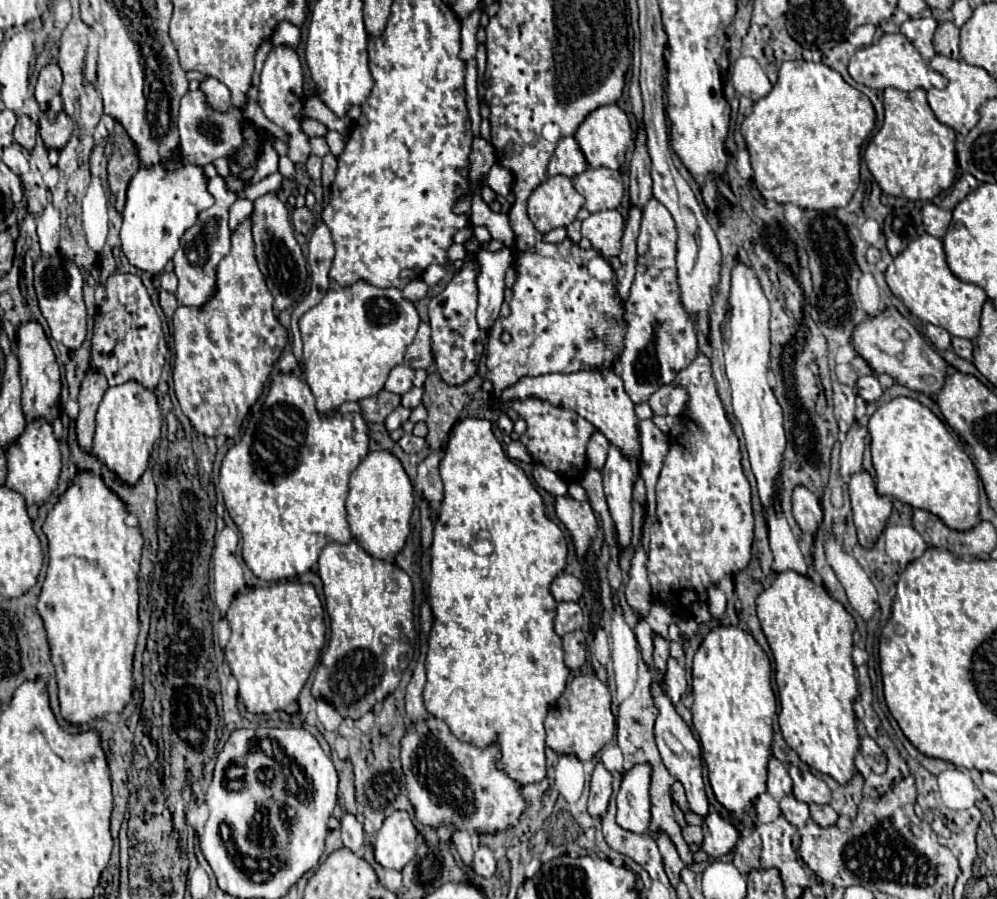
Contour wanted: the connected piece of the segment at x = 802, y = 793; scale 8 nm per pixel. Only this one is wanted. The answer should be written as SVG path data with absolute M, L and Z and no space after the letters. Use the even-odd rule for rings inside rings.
M796 766L788 768L792 782L794 782L794 798L806 804L828 804L830 802L830 788L810 770L800 770Z

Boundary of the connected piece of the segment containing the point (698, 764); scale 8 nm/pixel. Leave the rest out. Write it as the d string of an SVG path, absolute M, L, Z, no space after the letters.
M654 634L652 636L654 640L654 682L652 682L652 698L654 698L654 706L658 710L658 716L656 716L656 722L654 722L654 736L656 736L656 744L658 744L658 750L660 750L660 756L662 756L662 762L664 766L668 768L668 772L678 780L682 782L684 790L686 790L686 798L688 798L688 806L692 812L696 814L702 814L706 816L708 814L708 800L706 800L706 792L704 792L704 782L702 782L702 758L700 758L700 744L696 742L696 738L692 736L690 728L686 726L686 722L678 716L674 704L670 702L664 686L662 686L662 678L664 678L664 672L666 672L666 660L668 660L668 640Z

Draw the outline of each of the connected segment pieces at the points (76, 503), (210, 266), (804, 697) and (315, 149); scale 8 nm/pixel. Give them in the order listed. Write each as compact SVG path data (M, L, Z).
M80 470L44 522L50 562L36 608L44 620L48 642L52 646L60 710L62 718L68 722L90 722L94 718L104 718L110 712L122 710L122 706L126 706L132 698L132 656L140 632L138 570L144 538L138 526L126 526L126 516L126 504L104 484L102 476Z
M216 176L210 180L210 194L214 194L216 204L208 210L202 210L202 214L198 214L196 224L190 230L186 230L178 252L174 254L174 272L178 276L176 298L182 306L200 308L212 298L216 290L216 268L220 260L230 252L232 232L228 228L228 208L240 198L240 192L230 190L226 186L226 180L222 176Z
M792 570L780 572L756 598L756 606L758 620L774 654L780 700L778 722L784 740L812 770L826 772L836 782L850 782L856 772L854 756L860 748L852 708L858 698L852 662L854 618L828 594L824 584L816 584Z
M318 136L310 138L311 155L314 156L326 156L328 154L328 144L324 138L318 138Z

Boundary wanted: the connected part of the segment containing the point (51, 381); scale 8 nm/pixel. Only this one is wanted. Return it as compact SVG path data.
M26 322L20 324L16 330L16 354L20 360L20 380L22 380L22 406L26 420L38 418L38 414L46 414L46 418L52 420L50 410L58 404L62 382L60 382L60 370L54 358L54 352L48 344L48 338L44 334L44 328L38 322Z

